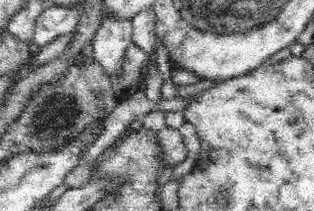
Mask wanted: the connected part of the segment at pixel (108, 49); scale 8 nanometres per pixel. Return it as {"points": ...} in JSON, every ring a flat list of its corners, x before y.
{"points":[[107,18,93,37,94,60,110,75,123,74,125,52,133,44,132,20]]}

